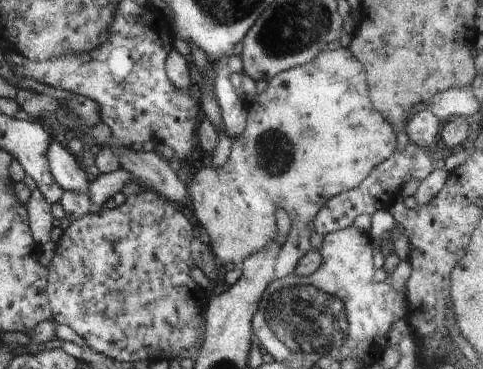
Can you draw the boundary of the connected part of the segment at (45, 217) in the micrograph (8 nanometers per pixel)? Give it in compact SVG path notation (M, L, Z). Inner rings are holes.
M38 188L33 192L33 198L28 204L28 209L35 242L42 246L52 241L52 234L56 229L53 205Z

